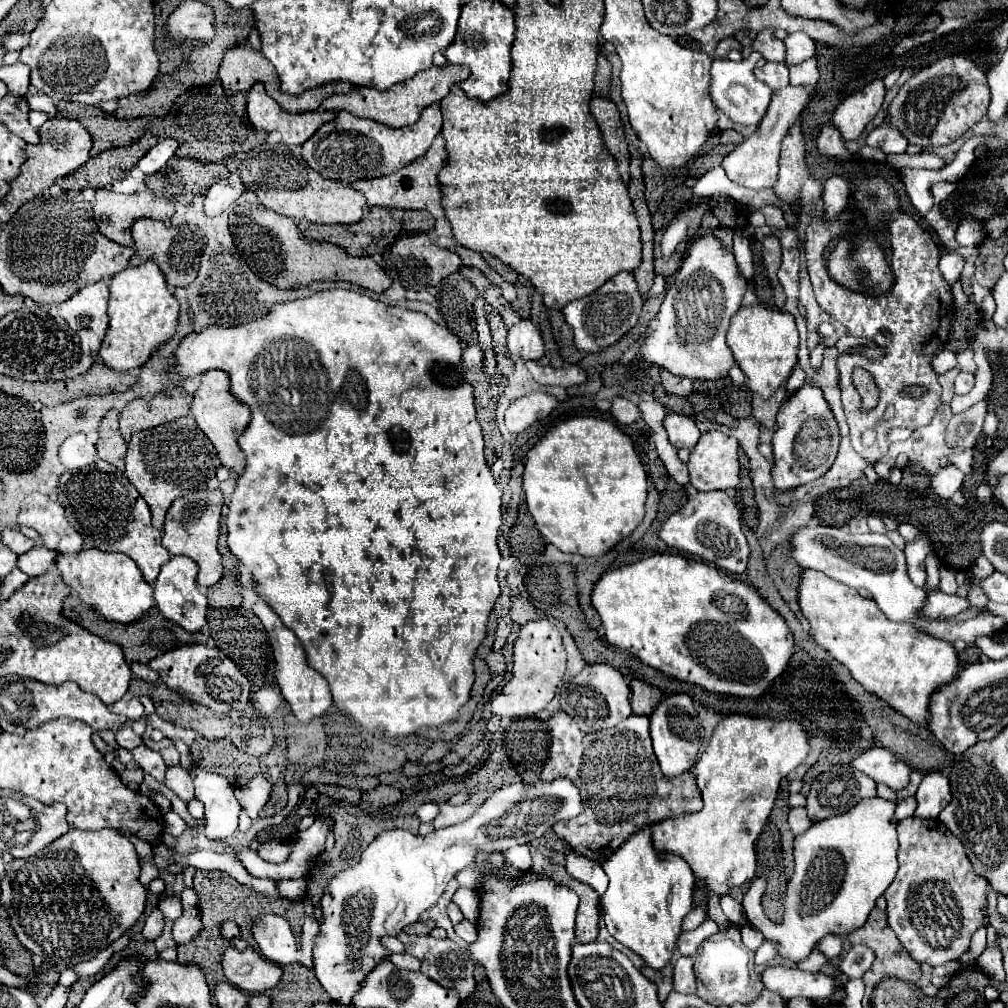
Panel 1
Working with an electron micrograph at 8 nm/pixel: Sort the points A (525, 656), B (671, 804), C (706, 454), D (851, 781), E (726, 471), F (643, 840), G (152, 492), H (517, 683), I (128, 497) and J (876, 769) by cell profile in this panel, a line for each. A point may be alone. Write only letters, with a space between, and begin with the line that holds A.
A H
B
C E
D
F
G
I
J

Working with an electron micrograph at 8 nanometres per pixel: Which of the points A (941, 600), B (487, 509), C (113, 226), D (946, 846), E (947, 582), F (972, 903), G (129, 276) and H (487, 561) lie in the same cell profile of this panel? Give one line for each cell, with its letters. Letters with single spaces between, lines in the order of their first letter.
A
B H
C
D F
E
G

